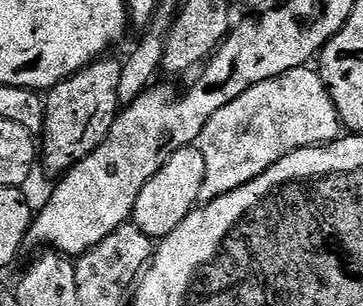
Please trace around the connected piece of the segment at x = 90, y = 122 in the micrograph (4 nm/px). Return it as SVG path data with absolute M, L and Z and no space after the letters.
M104 57L47 92L44 105L42 167L67 173L106 141L122 104L118 93L121 60Z

